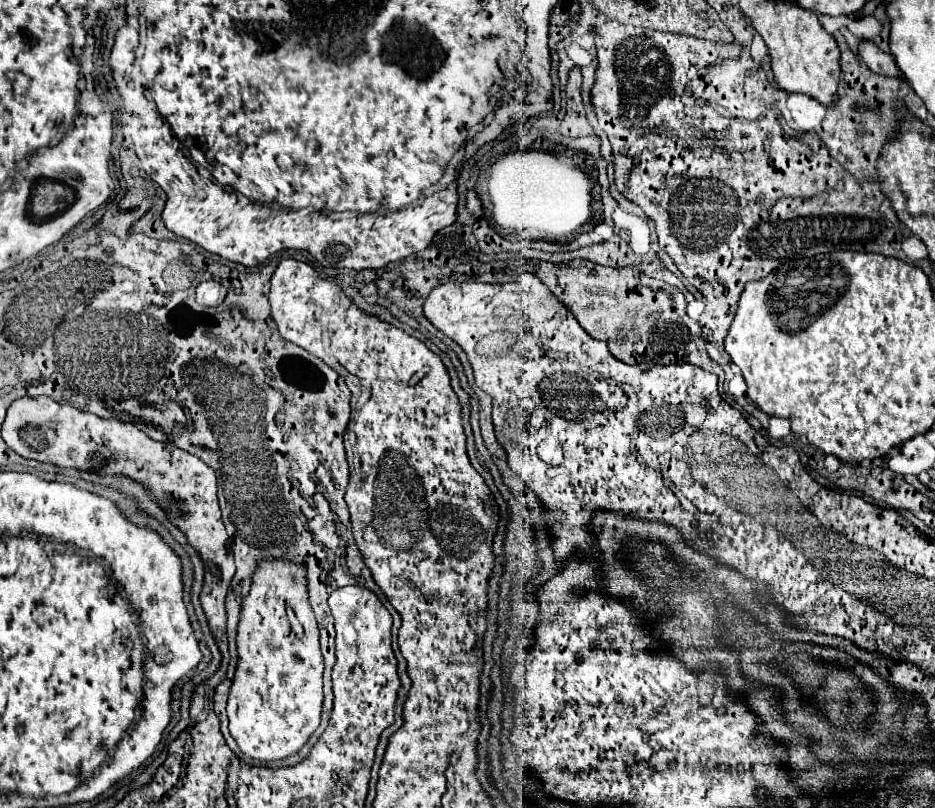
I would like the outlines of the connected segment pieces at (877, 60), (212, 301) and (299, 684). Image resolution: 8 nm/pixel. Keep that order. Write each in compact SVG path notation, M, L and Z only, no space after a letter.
M865 40L861 42L861 48L859 48L859 56L861 60L877 74L881 76L893 76L893 78L901 78L899 74L899 68L895 66L895 60L891 54L885 54L881 52L873 42Z
M207 280L197 286L197 302L201 306L219 306L225 300L225 296L227 290L215 280Z
M261 558L251 578L249 594L241 602L237 626L237 668L229 688L229 730L239 748L255 760L281 760L295 754L315 732L321 720L321 674L323 654L319 648L319 628L307 596L307 568L299 562Z

